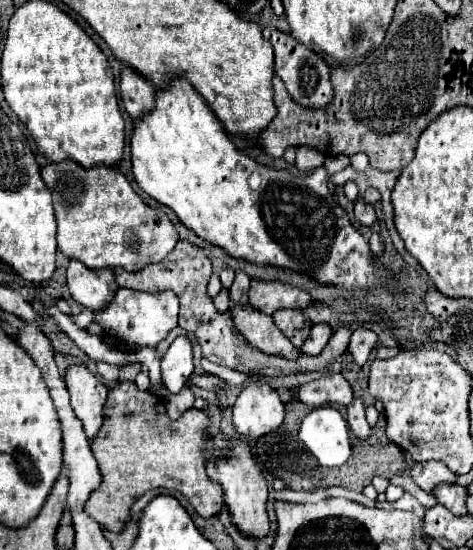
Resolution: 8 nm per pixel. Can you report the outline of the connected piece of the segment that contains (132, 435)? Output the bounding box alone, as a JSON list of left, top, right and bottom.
[85,382,223,532]

